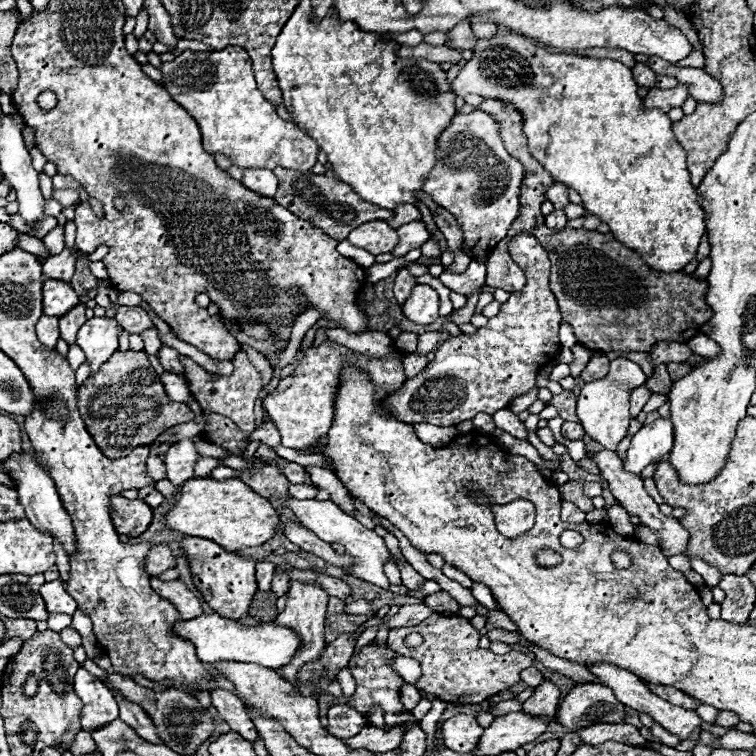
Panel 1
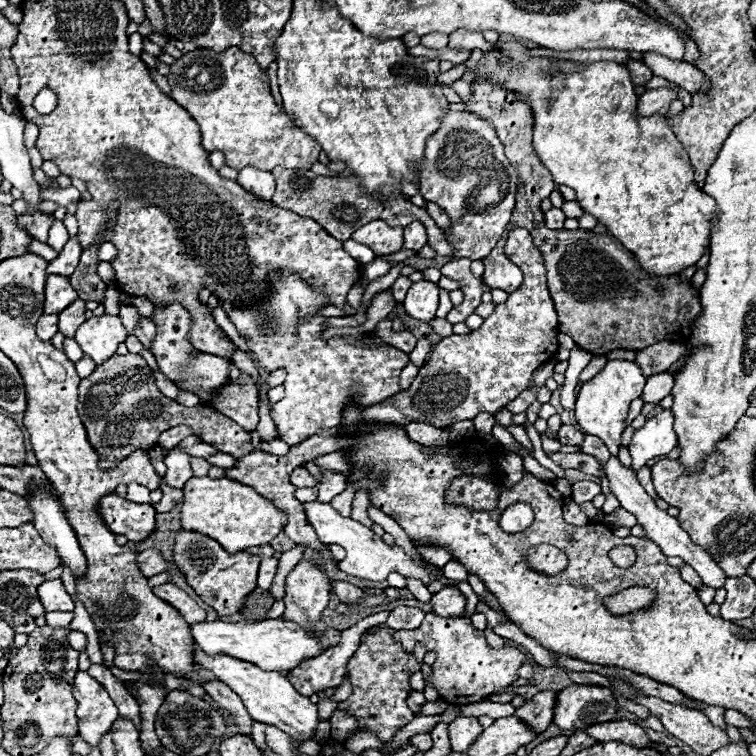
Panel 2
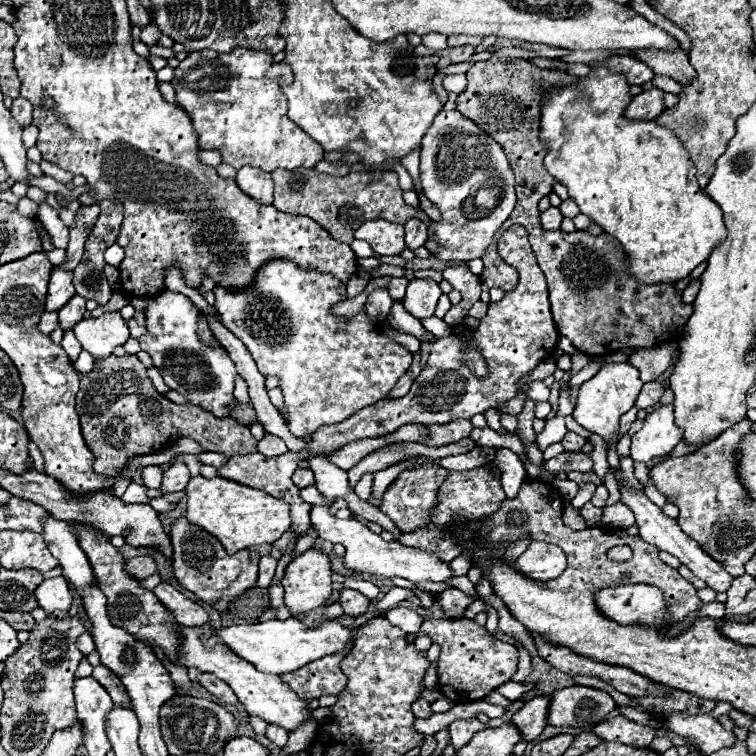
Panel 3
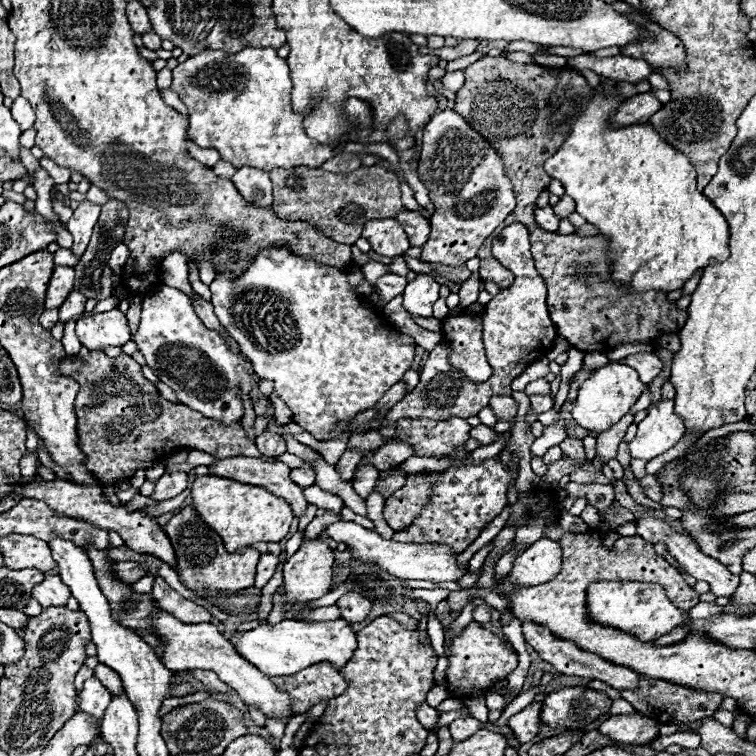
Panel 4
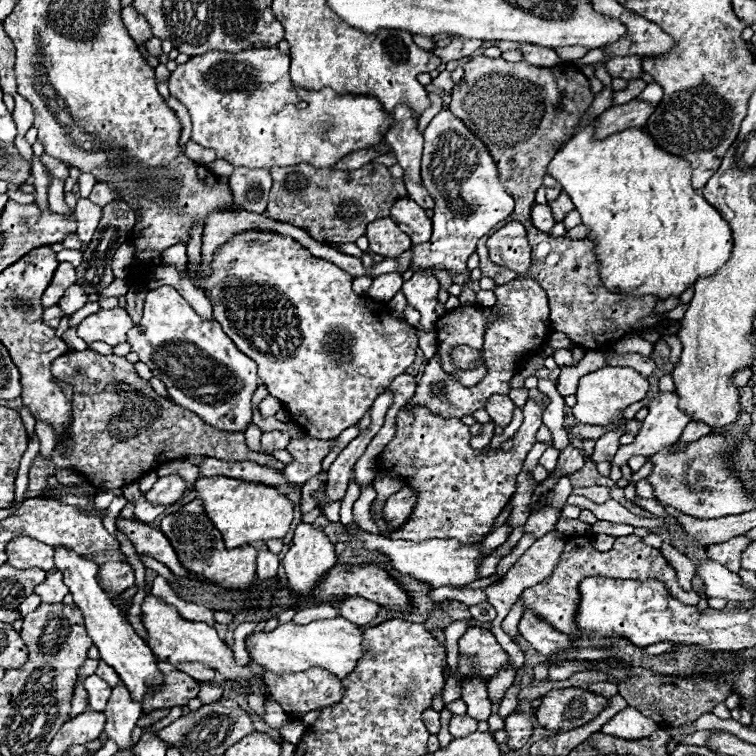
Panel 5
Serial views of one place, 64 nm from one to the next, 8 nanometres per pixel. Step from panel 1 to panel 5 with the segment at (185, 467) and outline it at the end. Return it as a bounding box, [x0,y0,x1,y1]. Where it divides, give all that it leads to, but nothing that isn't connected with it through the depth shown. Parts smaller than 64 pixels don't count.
[144,476,186,506]

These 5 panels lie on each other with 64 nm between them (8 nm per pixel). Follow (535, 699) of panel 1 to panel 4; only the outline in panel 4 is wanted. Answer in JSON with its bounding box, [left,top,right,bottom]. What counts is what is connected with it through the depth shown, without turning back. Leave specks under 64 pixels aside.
[508,702,542,744]

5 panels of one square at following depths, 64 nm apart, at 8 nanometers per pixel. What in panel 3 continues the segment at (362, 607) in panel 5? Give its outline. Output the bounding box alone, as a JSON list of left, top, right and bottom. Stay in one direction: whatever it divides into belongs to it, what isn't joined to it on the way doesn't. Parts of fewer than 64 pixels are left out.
[338,590,370,618]

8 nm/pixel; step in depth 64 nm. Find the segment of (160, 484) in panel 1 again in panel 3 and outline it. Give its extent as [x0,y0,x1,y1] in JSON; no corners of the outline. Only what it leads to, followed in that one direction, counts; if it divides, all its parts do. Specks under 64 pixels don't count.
[148,490,185,513]

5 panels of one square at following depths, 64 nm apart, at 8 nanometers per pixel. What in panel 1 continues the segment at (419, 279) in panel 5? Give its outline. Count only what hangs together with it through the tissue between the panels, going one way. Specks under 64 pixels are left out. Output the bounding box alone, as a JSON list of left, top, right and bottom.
[402,284,438,324]

